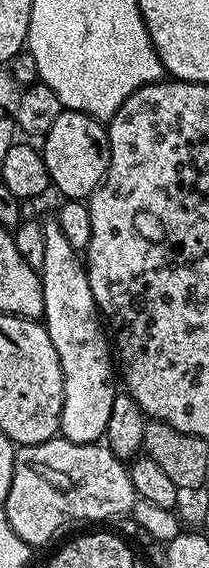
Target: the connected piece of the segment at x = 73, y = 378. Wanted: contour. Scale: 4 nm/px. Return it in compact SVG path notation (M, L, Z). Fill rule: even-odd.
M46 218L44 224L44 256L39 274L43 285L43 322L63 369L60 434L72 443L96 443L106 434L111 407L119 392L118 384L113 384L115 359L111 354L111 339L103 326L95 297L91 297L91 281L82 252L71 249L56 218Z

